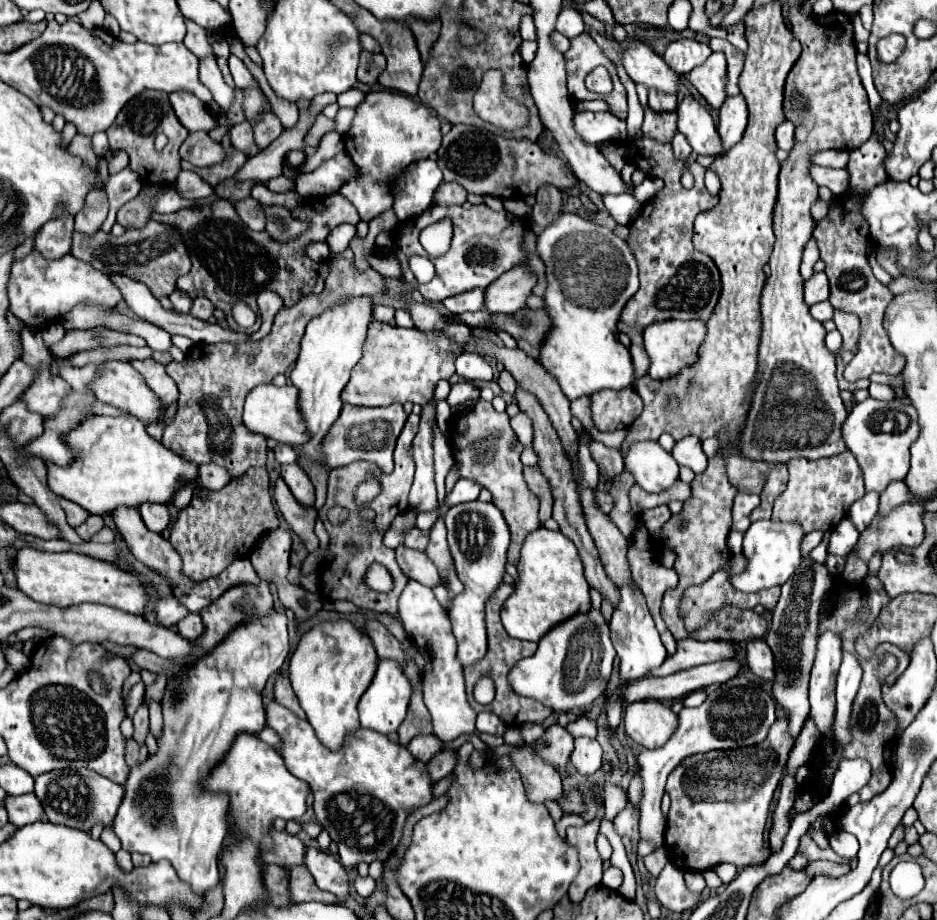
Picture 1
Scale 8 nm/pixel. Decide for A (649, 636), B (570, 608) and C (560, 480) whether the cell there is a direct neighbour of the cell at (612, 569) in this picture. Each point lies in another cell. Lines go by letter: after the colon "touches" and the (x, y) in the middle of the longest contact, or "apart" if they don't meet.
A: touches (627, 586)
B: apart
C: touches (593, 540)

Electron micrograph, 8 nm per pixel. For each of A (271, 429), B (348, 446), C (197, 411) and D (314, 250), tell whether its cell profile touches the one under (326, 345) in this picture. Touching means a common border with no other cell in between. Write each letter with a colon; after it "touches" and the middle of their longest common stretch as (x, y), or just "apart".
A: touches (301, 415)
B: touches (327, 433)
C: touches (322, 312)
D: apart

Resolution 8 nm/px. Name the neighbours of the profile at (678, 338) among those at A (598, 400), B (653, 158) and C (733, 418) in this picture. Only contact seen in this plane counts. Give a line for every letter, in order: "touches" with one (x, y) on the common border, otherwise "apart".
A: apart
B: touches (661, 321)
C: touches (686, 366)

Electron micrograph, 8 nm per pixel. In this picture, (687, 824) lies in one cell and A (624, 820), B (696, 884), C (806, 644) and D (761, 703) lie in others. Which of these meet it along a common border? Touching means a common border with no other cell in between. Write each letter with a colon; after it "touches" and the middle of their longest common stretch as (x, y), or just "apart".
A: apart
B: touches (693, 870)
C: touches (788, 727)
D: touches (753, 744)

